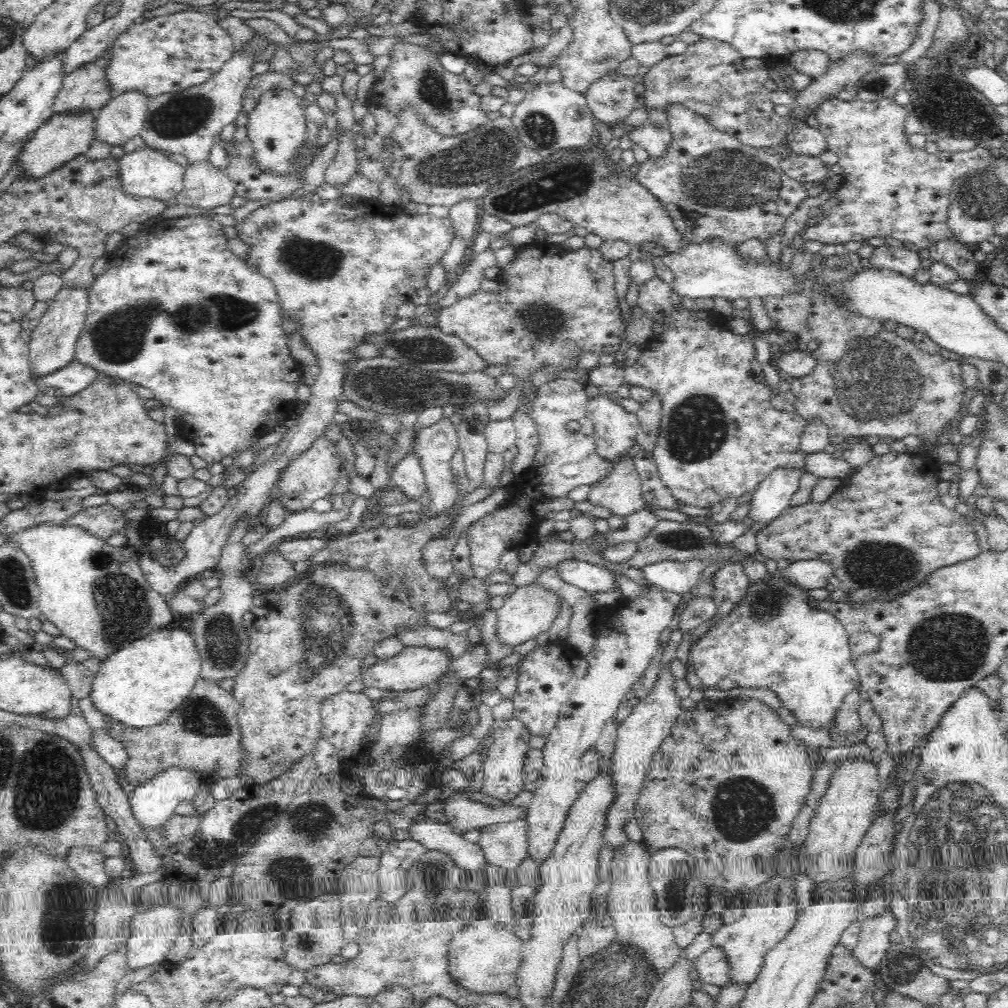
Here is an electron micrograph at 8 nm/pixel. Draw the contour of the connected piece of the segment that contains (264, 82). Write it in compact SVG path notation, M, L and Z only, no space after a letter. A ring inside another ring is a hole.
M268 71L253 76L250 84L245 90L245 95L241 104L242 114L250 114L252 110L256 108L260 94L264 94L264 92L276 88L291 91L294 82L295 81L287 75L286 72Z

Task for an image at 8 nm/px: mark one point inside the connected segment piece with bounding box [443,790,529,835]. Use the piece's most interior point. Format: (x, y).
(463, 815)

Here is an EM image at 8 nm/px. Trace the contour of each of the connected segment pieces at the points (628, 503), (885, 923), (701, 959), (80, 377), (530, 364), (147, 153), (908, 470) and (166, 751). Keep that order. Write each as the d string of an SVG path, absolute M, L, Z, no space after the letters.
M625 454L620 460L614 462L606 478L591 485L588 501L594 506L605 508L611 516L620 516L620 518L644 509L639 474L634 466L633 458Z
M888 909L880 918L862 918L859 944L851 951L853 959L868 972L876 974L877 966L892 945L890 932L894 928L893 914Z
M711 947L706 950L694 960L693 966L698 974L699 982L703 985L726 986L728 963L720 949Z
M75 359L56 373L38 378L39 380L34 380L34 382L38 386L39 393L46 396L72 398L92 386L100 376L105 376L105 374Z
M534 240L519 247L514 260L503 269L497 277L498 292L479 289L444 309L436 308L436 327L445 334L462 338L489 363L489 366L506 366L508 374L513 375L518 383L521 380L524 383L522 398L525 398L525 402L520 405L514 416L518 454L512 462L514 477L523 477L533 466L540 437L536 423L527 416L538 393L538 390L532 390L532 377L543 368L552 368L554 371L573 369L578 365L576 354L580 350L590 350L599 357L605 353L616 354L622 339L625 338L627 327L618 308L613 263L602 260L597 249L584 246L580 250L568 251L563 244L557 244L556 240Z
M138 148L135 152L124 155L117 161L119 181L128 196L154 198L167 203L183 190L185 167L172 160L158 149Z
M890 451L884 456L874 455L873 459L862 466L858 466L855 472L843 479L841 485L834 493L826 500L826 502L816 503L808 501L799 506L788 505L769 525L767 528L756 533L756 542L758 551L766 559L769 560L791 560L798 562L799 560L816 559L820 562L827 562L831 566L832 576L836 576L840 580L838 587L844 592L844 603L852 609L857 607L868 607L873 603L893 602L896 598L904 596L908 592L912 592L914 588L922 586L930 574L936 570L946 566L976 558L980 554L979 538L976 535L972 525L968 524L966 517L959 514L954 509L949 509L940 501L940 496L937 493L937 486L940 482L940 462L932 454L931 460L928 458L910 458L907 452L897 453Z
M198 678L192 692L160 724L144 728L118 723L104 715L108 736L119 742L127 754L125 782L138 786L169 766L196 769L203 780L235 776L240 760L240 731L237 723L240 705L229 688Z

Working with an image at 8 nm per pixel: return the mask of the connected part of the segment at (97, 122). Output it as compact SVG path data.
M137 92L111 98L94 119L93 140L110 148L125 145L144 127L148 98Z

